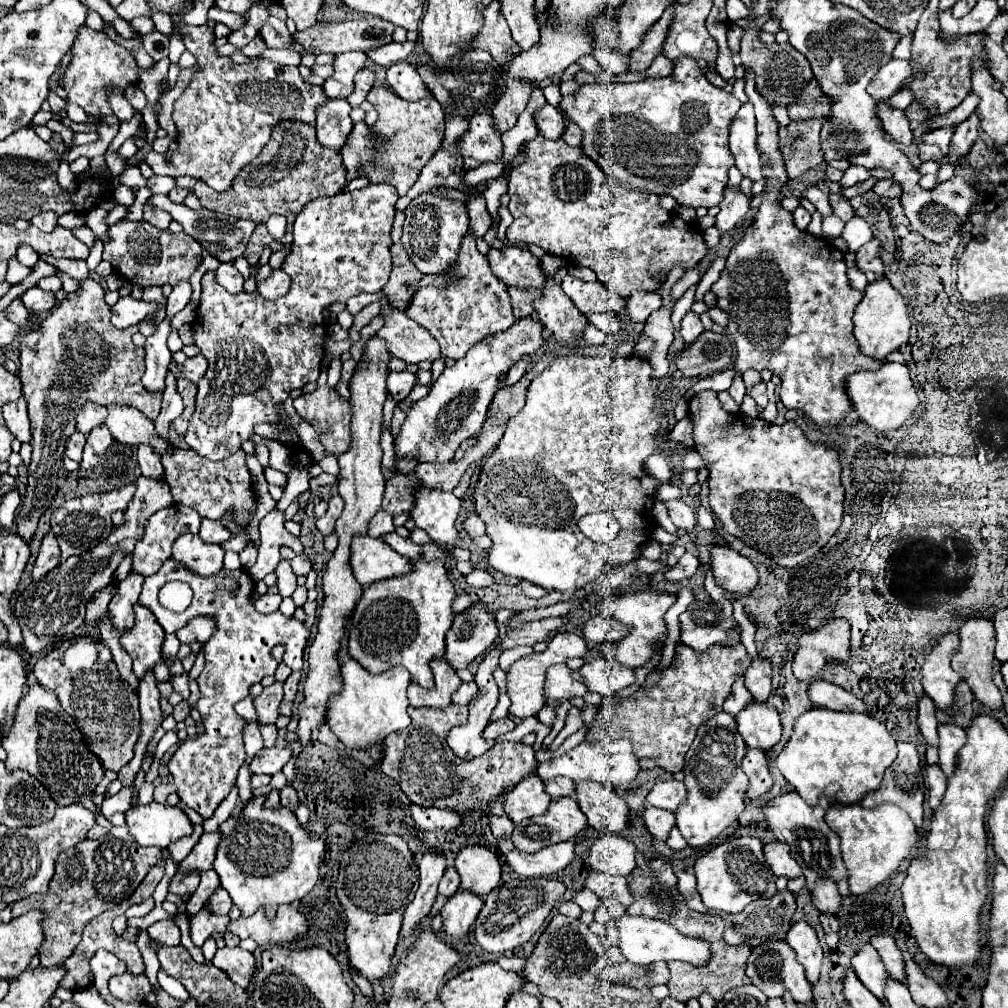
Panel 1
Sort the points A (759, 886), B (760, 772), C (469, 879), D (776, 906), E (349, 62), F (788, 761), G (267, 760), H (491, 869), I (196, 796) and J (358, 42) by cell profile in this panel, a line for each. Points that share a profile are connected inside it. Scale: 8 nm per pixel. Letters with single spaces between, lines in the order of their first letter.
A
B
C H
D
E
F
G
I
J

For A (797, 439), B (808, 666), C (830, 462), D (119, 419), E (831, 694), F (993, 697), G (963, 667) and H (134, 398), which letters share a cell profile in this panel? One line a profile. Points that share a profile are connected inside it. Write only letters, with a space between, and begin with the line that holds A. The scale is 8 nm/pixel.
A C
B
D
E
F G
H

